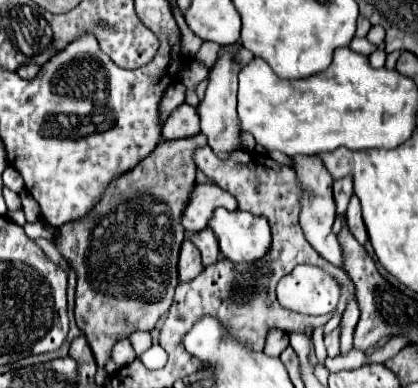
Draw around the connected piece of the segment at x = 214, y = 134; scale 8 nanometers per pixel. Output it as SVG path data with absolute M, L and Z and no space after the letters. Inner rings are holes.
M243 46L237 52L237 58L233 58L231 54L223 54L221 60L215 64L215 68L209 74L209 86L207 86L207 94L203 98L203 102L197 106L199 114L201 114L201 132L207 136L207 144L211 146L211 150L221 158L227 160L227 156L231 156L231 152L243 150L243 146L239 144L239 116L237 116L237 106L235 106L235 96L237 96L237 74L239 68L243 68L243 64L249 64L253 60L253 54L249 50L245 50Z

